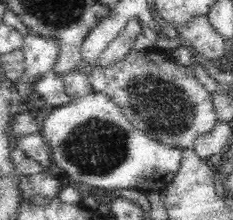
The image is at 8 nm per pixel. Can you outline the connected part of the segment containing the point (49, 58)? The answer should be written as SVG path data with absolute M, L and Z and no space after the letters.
M33 35L22 37L22 50L26 62L26 78L33 85L35 79L54 69L57 64L61 44L53 35Z

